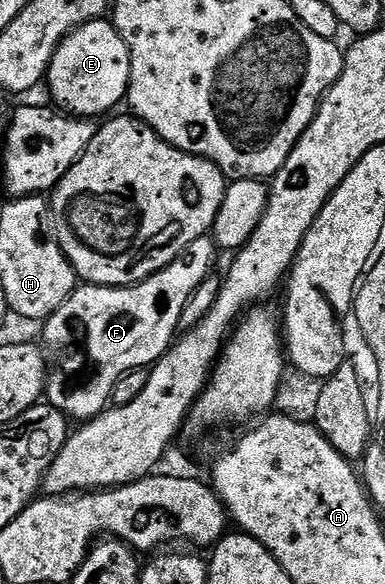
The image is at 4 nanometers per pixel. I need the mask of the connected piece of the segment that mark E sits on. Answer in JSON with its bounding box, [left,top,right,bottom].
[47,18,130,118]

